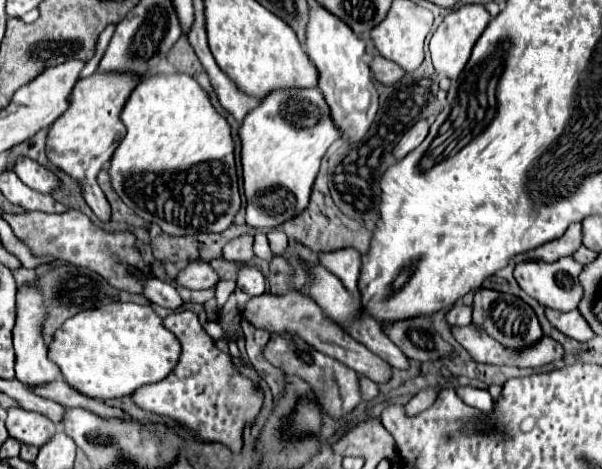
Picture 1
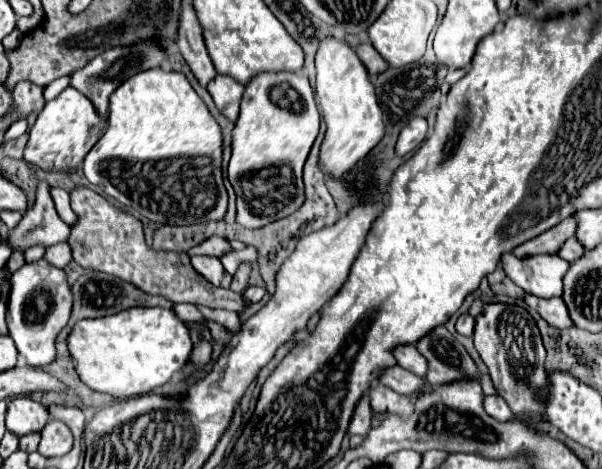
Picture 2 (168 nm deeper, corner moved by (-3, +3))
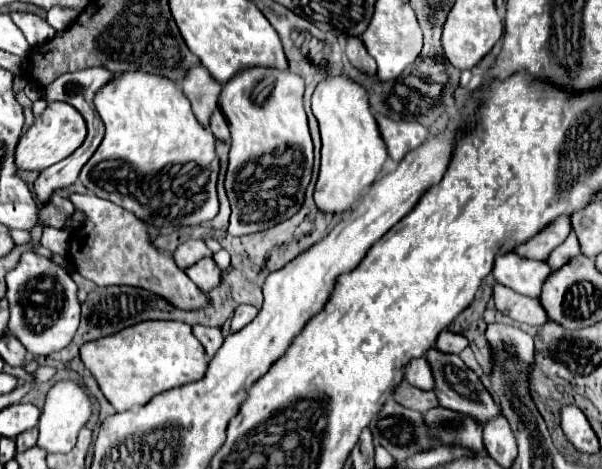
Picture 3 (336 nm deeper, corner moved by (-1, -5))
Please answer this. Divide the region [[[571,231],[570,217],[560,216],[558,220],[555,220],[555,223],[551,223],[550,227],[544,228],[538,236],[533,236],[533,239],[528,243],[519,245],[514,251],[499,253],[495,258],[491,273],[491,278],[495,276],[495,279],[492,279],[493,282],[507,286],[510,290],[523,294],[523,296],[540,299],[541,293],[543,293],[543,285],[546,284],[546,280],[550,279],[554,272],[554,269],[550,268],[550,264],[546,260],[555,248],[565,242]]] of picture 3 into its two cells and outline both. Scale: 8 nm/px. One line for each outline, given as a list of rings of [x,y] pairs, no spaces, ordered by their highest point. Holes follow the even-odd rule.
[[[560,216],[555,223],[551,223],[550,227],[544,228],[528,243],[519,245],[514,252],[530,260],[546,261],[551,252],[565,242],[571,231],[570,217]]]
[[[514,251],[499,253],[491,273],[493,282],[507,286],[523,296],[540,299],[543,285],[550,279],[554,269],[547,261],[536,261],[519,256]]]

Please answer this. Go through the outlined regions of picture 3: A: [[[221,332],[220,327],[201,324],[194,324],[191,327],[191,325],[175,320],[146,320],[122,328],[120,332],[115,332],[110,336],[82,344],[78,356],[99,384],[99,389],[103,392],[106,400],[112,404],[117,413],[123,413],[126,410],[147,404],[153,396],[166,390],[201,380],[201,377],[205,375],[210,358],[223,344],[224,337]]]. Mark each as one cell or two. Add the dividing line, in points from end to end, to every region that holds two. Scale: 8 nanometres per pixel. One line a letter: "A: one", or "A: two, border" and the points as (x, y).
A: two, border (192, 327), (193, 335), (201, 344), (209, 359)

